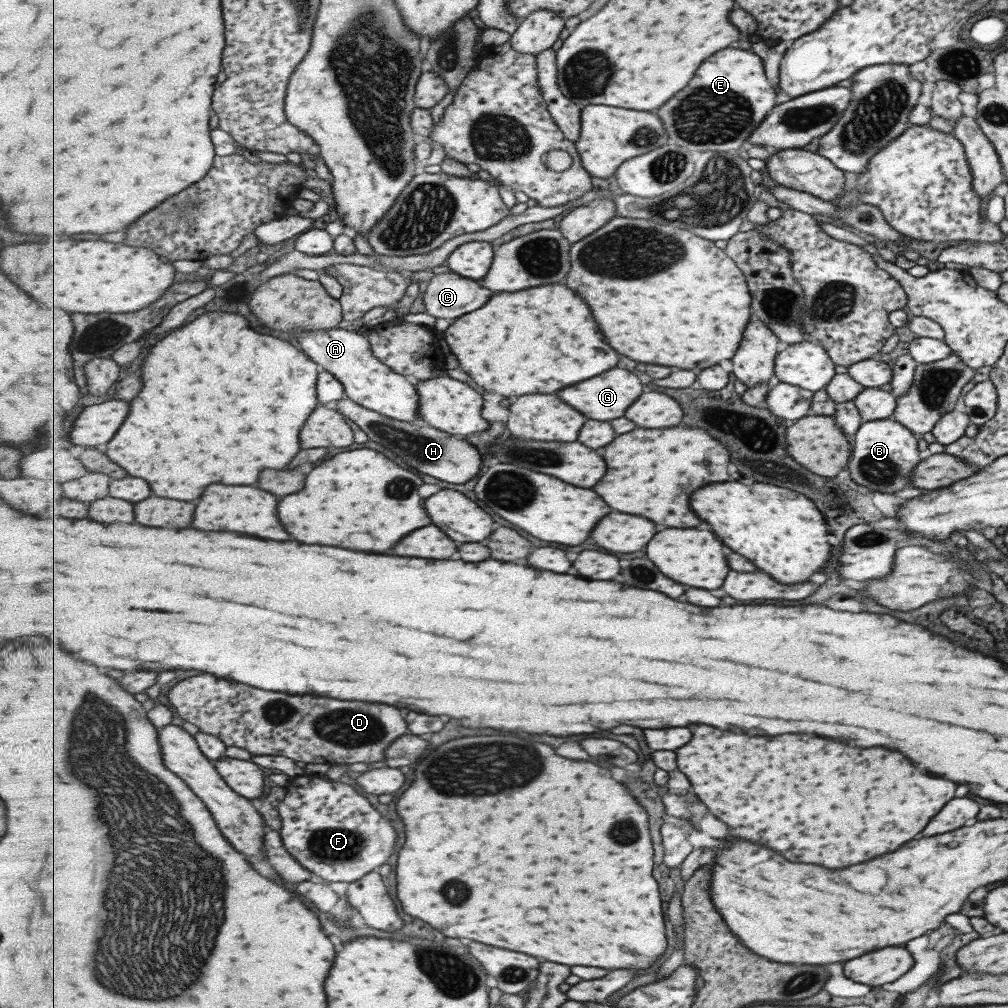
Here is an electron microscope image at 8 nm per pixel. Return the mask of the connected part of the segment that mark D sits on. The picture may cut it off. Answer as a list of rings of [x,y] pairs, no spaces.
[[[213,674],[179,682],[167,698],[183,720],[219,737],[227,746],[244,748],[251,755],[286,756],[309,764],[379,762],[385,758],[385,748],[409,732],[403,712],[389,704],[267,692]]]

